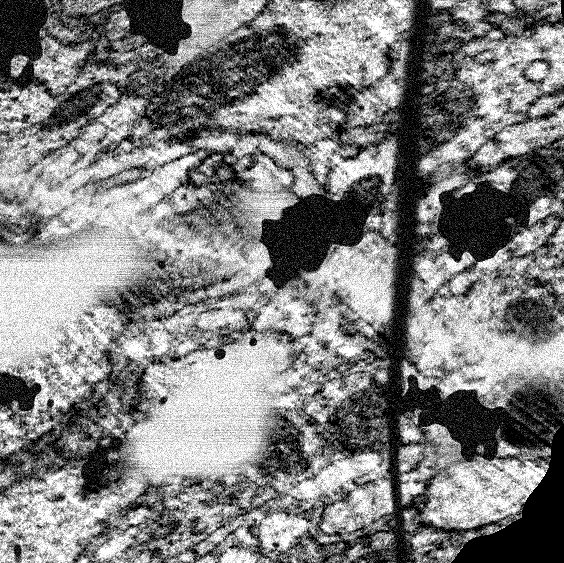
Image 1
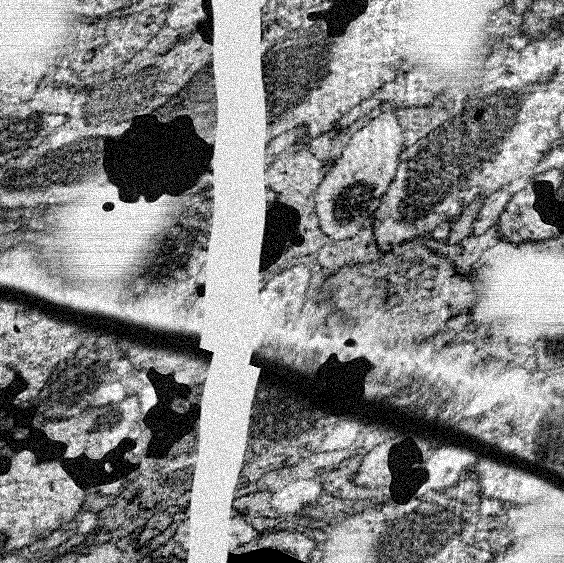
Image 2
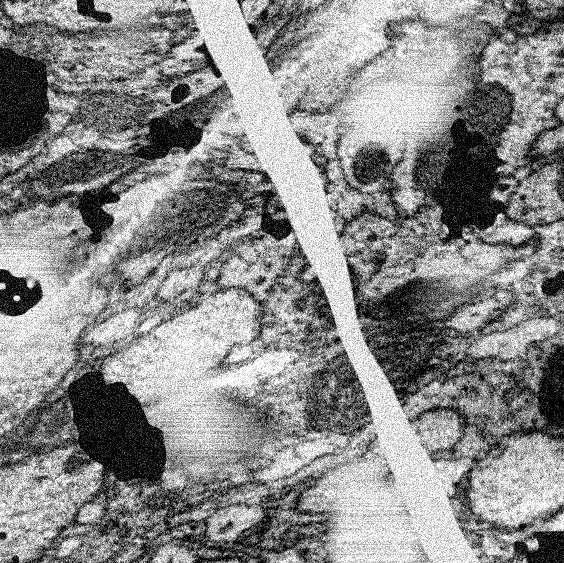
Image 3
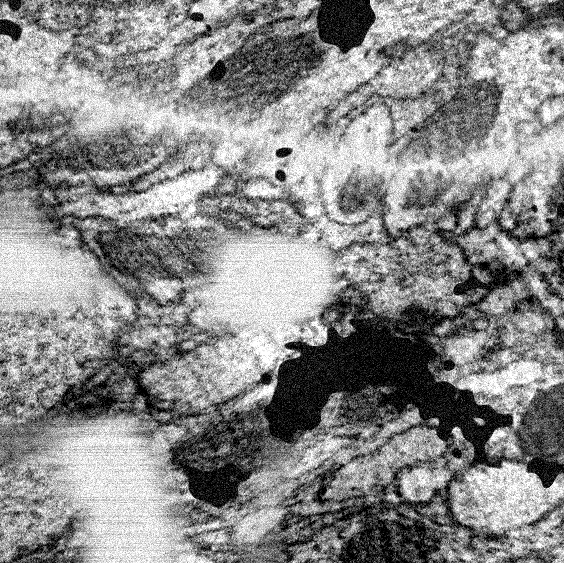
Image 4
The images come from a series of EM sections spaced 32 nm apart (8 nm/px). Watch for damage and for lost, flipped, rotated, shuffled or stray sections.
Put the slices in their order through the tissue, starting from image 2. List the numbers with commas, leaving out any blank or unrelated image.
2, 4, 3, 1

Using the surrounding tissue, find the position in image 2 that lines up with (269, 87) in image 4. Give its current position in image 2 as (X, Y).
(285, 96)

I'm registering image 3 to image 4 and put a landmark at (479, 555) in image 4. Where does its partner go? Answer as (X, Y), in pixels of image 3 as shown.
(505, 547)

